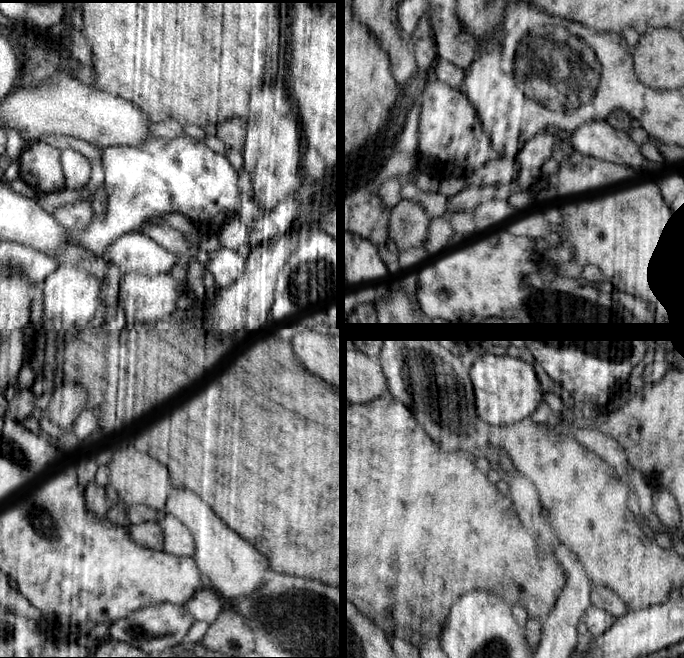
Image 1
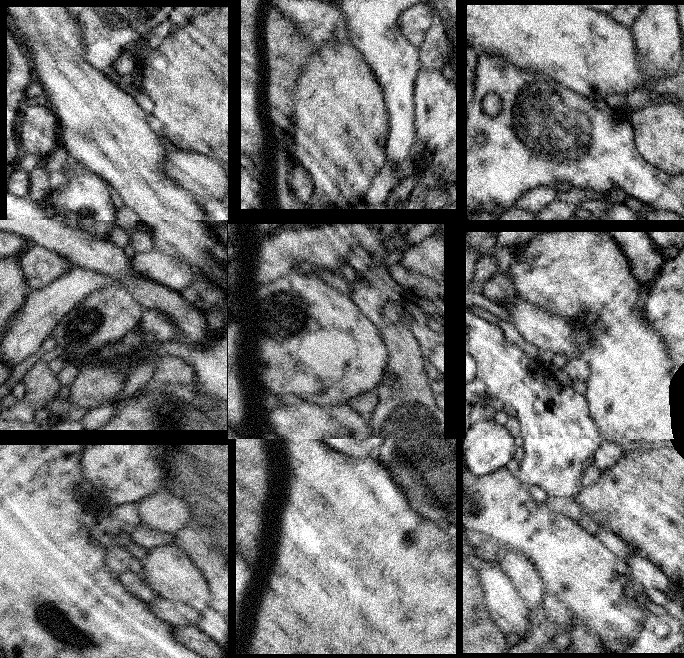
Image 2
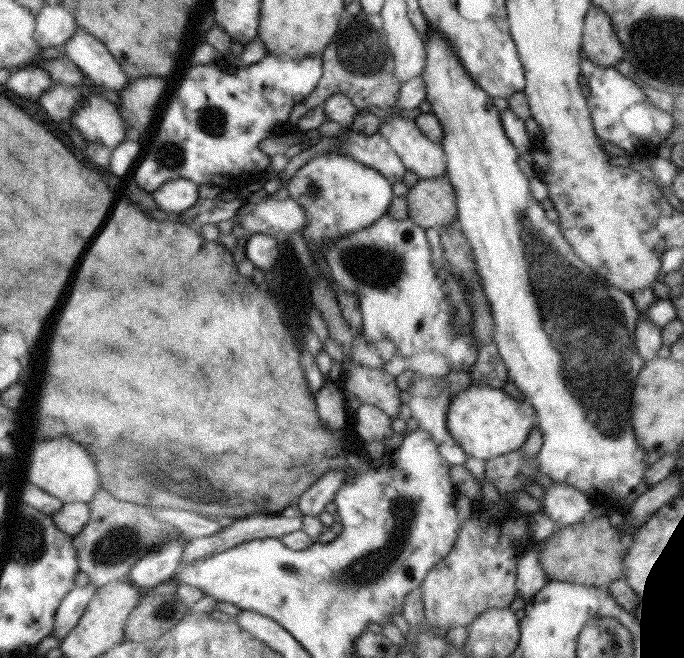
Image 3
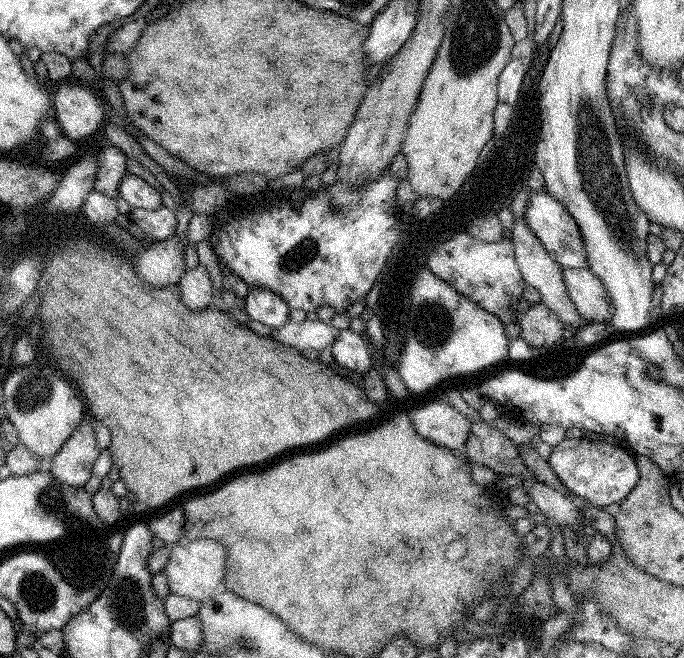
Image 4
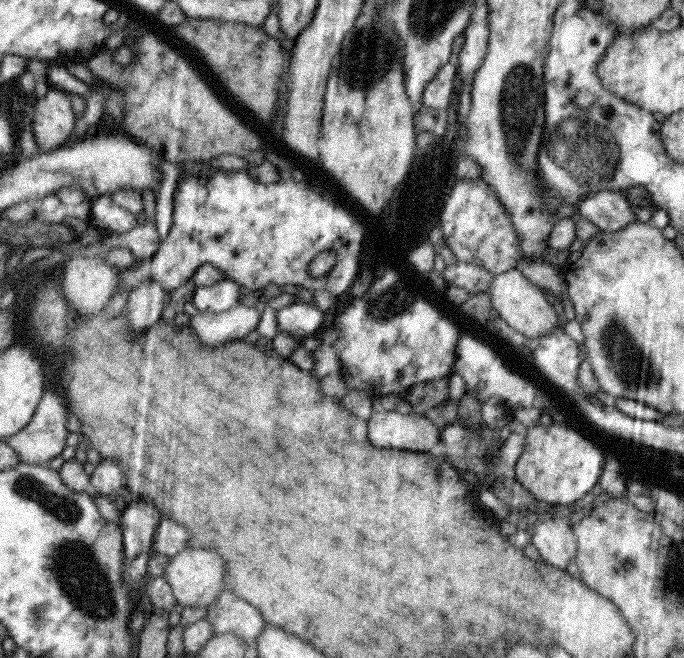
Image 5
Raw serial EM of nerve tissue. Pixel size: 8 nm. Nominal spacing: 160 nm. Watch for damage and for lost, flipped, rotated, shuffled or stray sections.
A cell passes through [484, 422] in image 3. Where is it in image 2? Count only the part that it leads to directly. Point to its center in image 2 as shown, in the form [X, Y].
[489, 440]

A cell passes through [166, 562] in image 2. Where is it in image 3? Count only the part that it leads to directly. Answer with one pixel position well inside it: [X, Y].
[62, 466]

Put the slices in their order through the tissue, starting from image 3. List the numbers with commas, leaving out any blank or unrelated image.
3, 4, 5, 1, 2

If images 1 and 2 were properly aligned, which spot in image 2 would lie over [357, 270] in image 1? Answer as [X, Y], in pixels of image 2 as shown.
[327, 314]

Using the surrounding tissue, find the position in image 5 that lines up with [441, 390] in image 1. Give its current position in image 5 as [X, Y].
[492, 448]

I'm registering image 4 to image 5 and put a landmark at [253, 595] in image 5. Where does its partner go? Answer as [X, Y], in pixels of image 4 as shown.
[270, 595]

